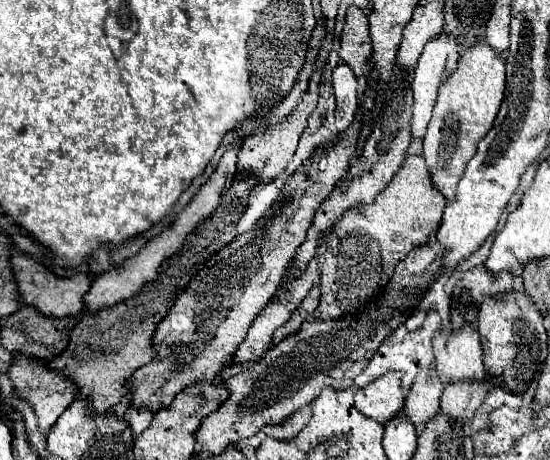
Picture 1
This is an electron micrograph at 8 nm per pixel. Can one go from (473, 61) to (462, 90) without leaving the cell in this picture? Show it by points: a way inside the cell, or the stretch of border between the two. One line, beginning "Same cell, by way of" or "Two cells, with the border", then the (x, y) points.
Same cell, by way of (472, 78)

